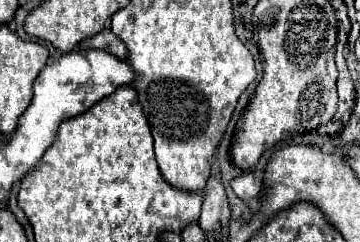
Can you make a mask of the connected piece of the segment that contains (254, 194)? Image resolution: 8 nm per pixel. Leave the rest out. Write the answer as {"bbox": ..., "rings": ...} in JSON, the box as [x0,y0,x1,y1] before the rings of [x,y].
{"bbox":[231,171,263,201],"rings":[[[247,171],[243,175],[237,175],[231,181],[231,189],[235,195],[243,201],[257,201],[263,191],[263,173],[261,171]]]}

